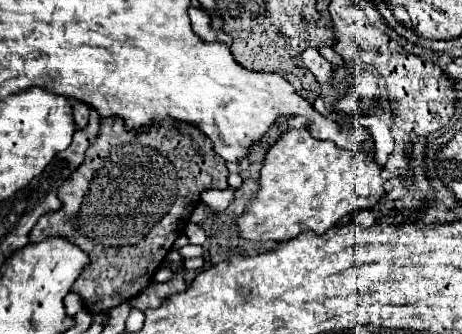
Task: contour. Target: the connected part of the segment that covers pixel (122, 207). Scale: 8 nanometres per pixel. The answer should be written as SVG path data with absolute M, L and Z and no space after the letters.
M106 118L102 120L100 136L86 150L84 162L58 190L62 208L56 212L46 212L36 222L34 230L30 230L30 242L36 244L46 238L60 236L84 250L90 258L90 264L84 266L82 274L76 278L72 292L82 298L82 304L90 314L104 314L114 306L132 300L150 284L166 254L172 250L174 240L184 232L192 210L200 202L200 192L208 188L228 188L226 178L226 162L218 158L212 142L198 128L188 124L176 124L170 128L170 120L164 120L136 132L126 130L120 120Z

